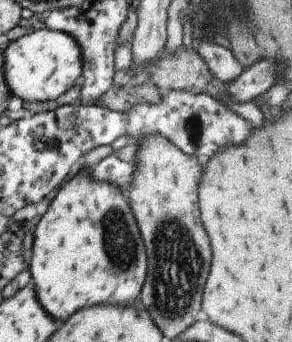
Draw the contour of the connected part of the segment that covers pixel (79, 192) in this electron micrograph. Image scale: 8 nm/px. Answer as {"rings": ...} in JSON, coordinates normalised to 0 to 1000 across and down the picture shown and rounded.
{"rings":[[[257,497],[226,518],[192,567],[175,582],[161,617],[140,629],[110,681],[110,754],[96,787],[120,865],[151,901],[199,944],[240,927],[253,909],[308,892],[384,886],[384,892],[438,892],[473,868],[500,804],[500,746],[486,722],[486,699],[473,687],[466,646],[445,623],[445,605],[397,535],[336,529],[308,518],[305,500]]]}

